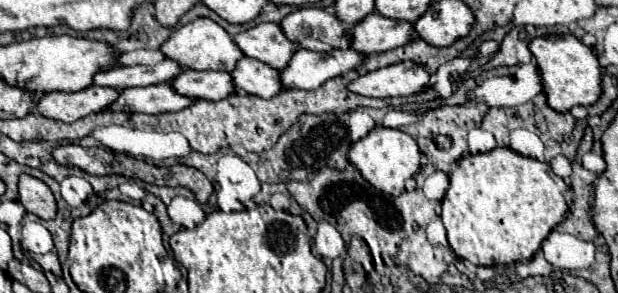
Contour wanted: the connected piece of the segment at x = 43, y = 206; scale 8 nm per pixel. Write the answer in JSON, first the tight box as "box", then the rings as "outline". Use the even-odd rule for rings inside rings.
{"box":[18,175,56,219],"outline":[[[22,175],[18,183],[18,201],[24,205],[28,213],[34,213],[40,219],[56,217],[56,201],[46,183],[32,175]]]}

